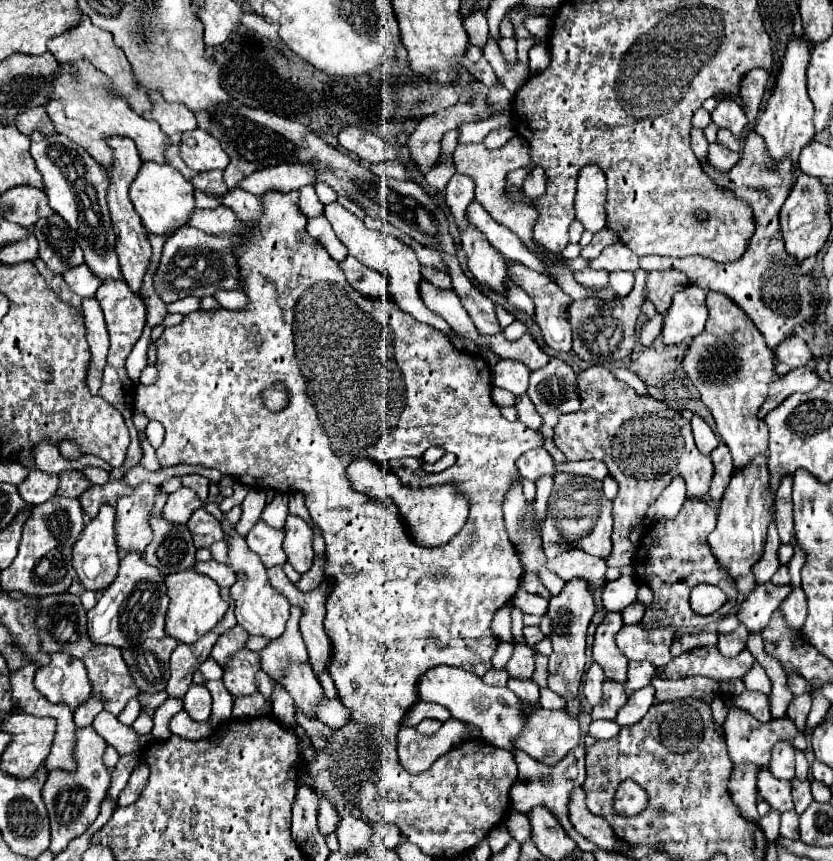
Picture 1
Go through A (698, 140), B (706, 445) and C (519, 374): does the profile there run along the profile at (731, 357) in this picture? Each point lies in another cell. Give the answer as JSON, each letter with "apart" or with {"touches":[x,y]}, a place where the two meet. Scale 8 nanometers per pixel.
{"A":"apart","B":{"touches":[718,436]},"C":"apart"}

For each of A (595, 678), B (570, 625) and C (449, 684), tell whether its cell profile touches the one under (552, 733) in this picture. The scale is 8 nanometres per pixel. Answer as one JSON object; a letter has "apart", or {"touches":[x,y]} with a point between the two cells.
{"A":"apart","B":{"touches":[569,714]},"C":{"touches":[521,731]}}

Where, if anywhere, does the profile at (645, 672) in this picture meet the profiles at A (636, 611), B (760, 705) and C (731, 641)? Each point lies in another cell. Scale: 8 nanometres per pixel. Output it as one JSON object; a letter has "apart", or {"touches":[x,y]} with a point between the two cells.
{"A":"apart","B":"apart","C":"apart"}

